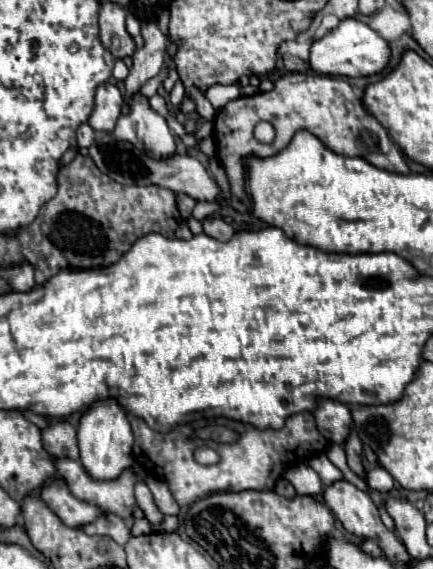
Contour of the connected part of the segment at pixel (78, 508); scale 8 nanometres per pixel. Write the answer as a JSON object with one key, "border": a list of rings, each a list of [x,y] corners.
{"border":[[[56,478],[52,482],[48,482],[42,492],[40,498],[48,504],[48,508],[70,528],[78,528],[82,524],[88,524],[90,520],[100,516],[100,510],[80,502],[78,498],[72,496],[72,492],[68,490],[68,484],[62,478]]]}

